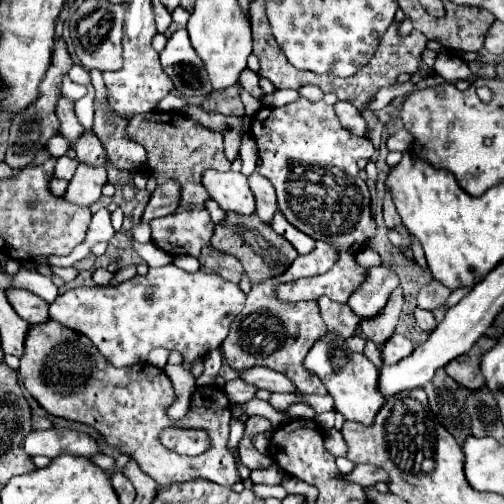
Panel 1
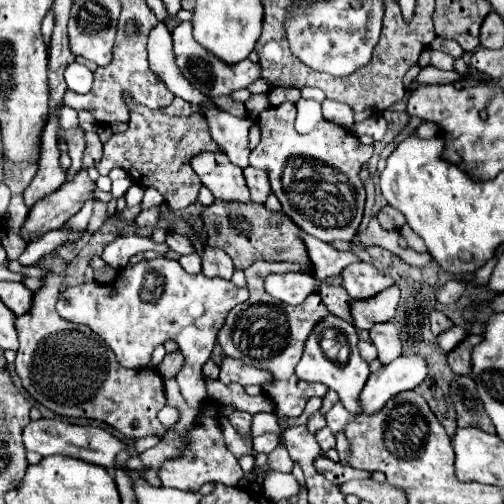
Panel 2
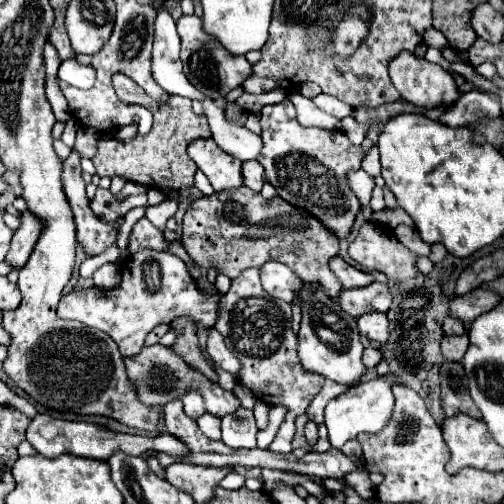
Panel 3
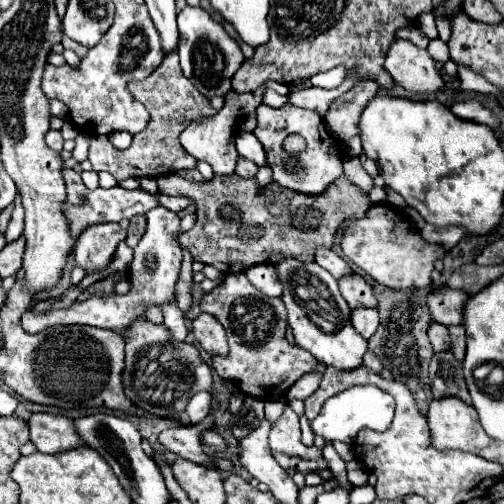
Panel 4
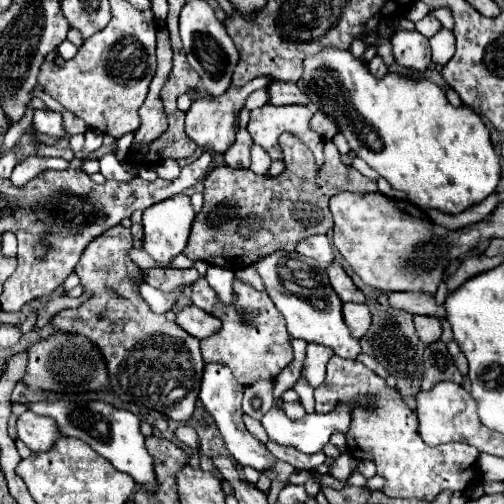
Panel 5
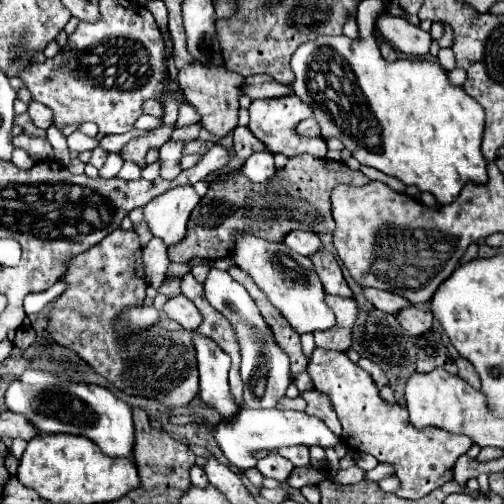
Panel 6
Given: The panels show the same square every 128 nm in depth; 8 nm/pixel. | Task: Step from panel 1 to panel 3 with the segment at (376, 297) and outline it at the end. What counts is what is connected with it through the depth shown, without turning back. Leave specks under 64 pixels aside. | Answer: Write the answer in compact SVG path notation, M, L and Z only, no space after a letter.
M340 256L330 258L328 266L330 266L330 270L334 272L334 276L340 280L340 284L342 284L344 288L360 288L360 286L364 286L364 284L372 284L372 282L374 282L374 278L372 278L370 274L360 272L358 268L346 264Z

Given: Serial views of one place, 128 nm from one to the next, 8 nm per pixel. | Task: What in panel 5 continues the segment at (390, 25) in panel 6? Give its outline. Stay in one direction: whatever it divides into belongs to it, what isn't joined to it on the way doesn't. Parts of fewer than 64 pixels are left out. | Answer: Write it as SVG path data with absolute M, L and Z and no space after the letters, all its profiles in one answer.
M400 30L396 34L392 34L390 38L392 42L392 50L394 50L394 58L400 66L406 68L414 68L414 70L426 70L430 64L430 44L428 38L422 36L416 30Z

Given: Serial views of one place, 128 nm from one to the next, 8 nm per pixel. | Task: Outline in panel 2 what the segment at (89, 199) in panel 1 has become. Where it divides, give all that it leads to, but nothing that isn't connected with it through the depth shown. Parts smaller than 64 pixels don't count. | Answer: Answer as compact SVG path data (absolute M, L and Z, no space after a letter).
M82 170L74 176L74 180L64 182L56 192L38 200L30 208L28 218L20 228L24 240L32 240L34 236L44 236L50 230L60 228L70 216L74 216L82 208L88 198L94 198L94 188L96 184L88 178L86 170Z

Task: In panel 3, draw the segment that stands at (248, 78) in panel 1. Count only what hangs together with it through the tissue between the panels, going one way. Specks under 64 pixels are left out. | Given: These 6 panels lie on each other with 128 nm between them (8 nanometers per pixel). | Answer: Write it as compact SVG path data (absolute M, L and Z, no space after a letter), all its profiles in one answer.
M184 14L178 18L176 24L178 24L178 34L182 38L180 60L184 64L184 74L204 96L222 98L230 90L240 86L242 80L248 78L248 72L252 68L250 62L244 56L234 56L234 54L226 52L226 48L220 44L220 40L216 40L214 36L204 32L202 20L196 14L190 14L190 16Z

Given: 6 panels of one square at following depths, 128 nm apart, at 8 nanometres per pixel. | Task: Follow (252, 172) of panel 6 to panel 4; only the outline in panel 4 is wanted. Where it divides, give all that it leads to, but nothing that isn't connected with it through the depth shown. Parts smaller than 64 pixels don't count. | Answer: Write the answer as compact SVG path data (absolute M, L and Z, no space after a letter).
M244 134L244 136L236 136L236 150L242 158L252 160L258 166L266 164L266 152L262 150L262 144L258 142L258 138L254 134Z

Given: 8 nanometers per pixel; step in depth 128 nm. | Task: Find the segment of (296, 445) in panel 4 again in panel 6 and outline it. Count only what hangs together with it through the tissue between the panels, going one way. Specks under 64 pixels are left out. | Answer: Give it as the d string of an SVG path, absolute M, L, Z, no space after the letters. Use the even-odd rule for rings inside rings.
M284 396L284 400L280 400L280 404L276 404L276 408L280 408L280 410L300 410L300 412L304 412L304 408L306 408L306 402L298 396L298 398L286 398ZM292 446L292 448L280 448L278 450L286 460L290 460L294 466L308 466L310 454L306 446Z

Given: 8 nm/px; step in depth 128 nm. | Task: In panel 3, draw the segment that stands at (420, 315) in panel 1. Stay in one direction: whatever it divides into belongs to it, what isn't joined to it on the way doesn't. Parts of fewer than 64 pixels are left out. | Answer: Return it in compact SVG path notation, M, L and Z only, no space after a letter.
M450 316L444 318L442 330L444 330L446 334L456 334L456 336L462 336L462 334L466 332L466 330L464 330L464 324L462 324L460 320L456 320L456 318L450 318Z

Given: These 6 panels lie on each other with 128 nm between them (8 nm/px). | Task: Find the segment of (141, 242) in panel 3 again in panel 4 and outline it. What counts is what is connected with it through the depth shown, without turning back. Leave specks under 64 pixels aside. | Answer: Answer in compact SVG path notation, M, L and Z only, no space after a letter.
M134 216L130 218L130 226L128 226L128 238L126 238L126 244L130 248L136 248L136 244L140 242L142 234L146 230L146 218L144 216Z

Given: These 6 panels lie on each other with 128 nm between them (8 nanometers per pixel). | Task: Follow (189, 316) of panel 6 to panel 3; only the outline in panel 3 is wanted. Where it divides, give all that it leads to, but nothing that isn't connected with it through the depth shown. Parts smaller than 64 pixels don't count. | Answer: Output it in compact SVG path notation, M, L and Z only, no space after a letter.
M216 328L208 330L208 340L206 340L206 352L210 356L210 360L220 366L222 370L228 370L230 374L236 376L236 372L240 370L240 362L236 360L236 356L226 348L224 338L220 336L220 332Z

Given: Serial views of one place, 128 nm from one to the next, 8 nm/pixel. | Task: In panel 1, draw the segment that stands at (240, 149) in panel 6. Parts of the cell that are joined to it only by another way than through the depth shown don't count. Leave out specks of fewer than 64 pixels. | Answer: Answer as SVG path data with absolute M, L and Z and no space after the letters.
M252 172L248 176L248 184L250 184L250 190L252 190L254 200L256 200L256 214L260 216L260 220L264 220L264 222L270 224L274 212L278 210L278 206L276 206L276 194L274 194L272 184L268 182L268 178L260 176L258 172Z

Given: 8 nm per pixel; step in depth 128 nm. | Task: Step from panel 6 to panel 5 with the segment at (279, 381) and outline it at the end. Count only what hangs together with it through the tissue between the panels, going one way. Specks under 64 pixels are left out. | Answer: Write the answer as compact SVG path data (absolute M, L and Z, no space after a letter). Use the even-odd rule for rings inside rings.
M208 266L206 280L208 280L210 288L216 292L216 298L224 306L234 306L236 304L236 292L232 288L234 278L236 278L234 270L220 268L220 266ZM258 378L250 386L244 388L244 400L242 400L242 410L244 414L260 420L274 404L274 380L264 380Z

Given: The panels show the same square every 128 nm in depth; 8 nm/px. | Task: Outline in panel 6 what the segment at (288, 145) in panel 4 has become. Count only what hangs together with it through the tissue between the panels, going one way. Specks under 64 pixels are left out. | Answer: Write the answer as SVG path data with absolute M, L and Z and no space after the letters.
M298 154L264 184L252 184L244 176L230 176L226 180L212 182L208 194L192 210L184 240L168 248L168 258L170 262L190 262L192 258L226 258L232 252L234 230L250 230L272 242L280 242L284 234L292 230L312 230L316 234L332 232L334 222L330 214L330 192L342 182L364 186L370 178L366 178L360 170L350 170L344 162Z

